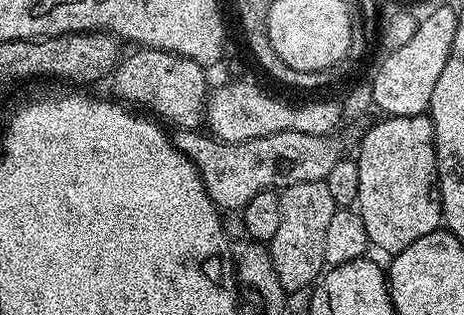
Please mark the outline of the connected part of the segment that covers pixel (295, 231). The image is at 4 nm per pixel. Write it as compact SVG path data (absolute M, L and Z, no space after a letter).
M326 181L297 183L282 190L279 202L281 223L277 226L277 235L273 235L269 243L277 279L281 279L284 289L288 291L314 286L327 265L325 234L337 208L333 195L329 195Z

